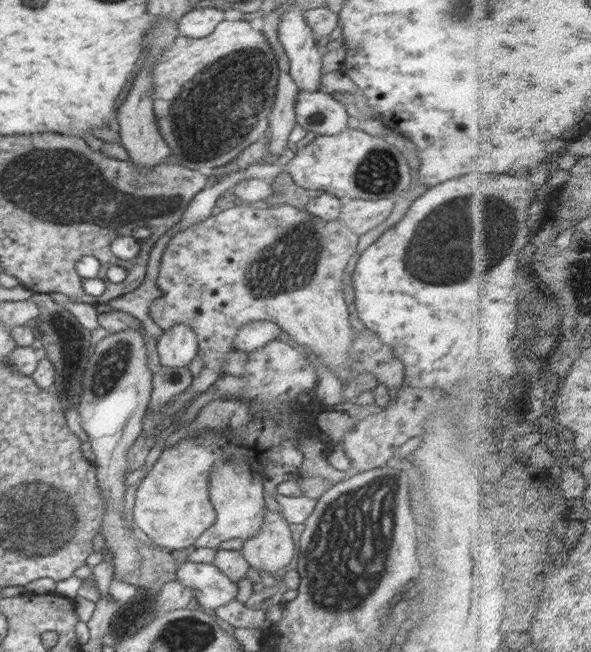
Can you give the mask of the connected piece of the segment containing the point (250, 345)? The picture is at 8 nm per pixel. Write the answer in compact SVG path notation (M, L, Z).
M257 320L249 322L236 331L234 346L236 350L254 352L264 345L278 339L281 329L275 322Z

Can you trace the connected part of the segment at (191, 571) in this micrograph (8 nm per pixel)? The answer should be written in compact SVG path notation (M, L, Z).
M186 561L177 568L177 580L195 590L197 602L204 610L216 610L234 600L238 585L213 563Z

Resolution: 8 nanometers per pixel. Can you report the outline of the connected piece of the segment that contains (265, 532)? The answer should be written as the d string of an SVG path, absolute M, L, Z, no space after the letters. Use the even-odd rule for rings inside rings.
M266 508L260 530L247 538L240 550L249 566L273 574L290 564L296 552L290 526L282 510Z

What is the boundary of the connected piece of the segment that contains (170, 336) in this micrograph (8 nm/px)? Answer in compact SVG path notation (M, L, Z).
M175 324L163 332L157 348L162 367L189 367L199 352L197 334L186 324Z

